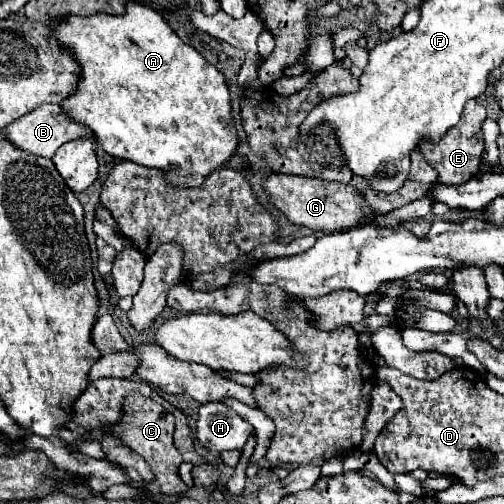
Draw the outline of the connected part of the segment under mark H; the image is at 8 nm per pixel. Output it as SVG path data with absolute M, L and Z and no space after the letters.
M208 402L206 406L200 406L198 440L202 446L218 452L242 450L252 434L252 424L226 404Z

